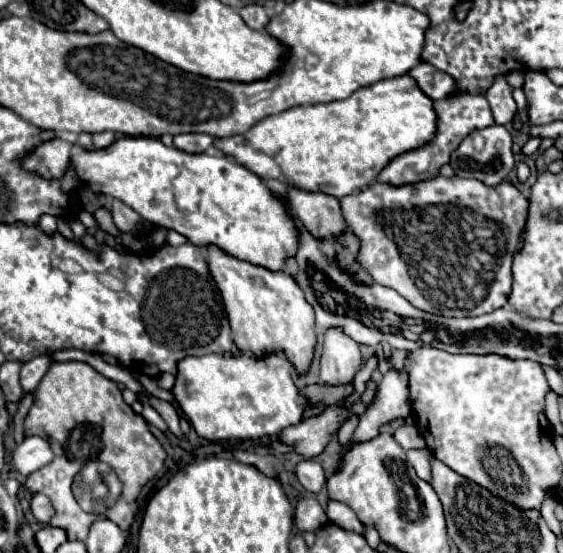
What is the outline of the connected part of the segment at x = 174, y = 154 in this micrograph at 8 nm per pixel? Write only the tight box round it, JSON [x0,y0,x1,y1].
[23,137,299,271]

